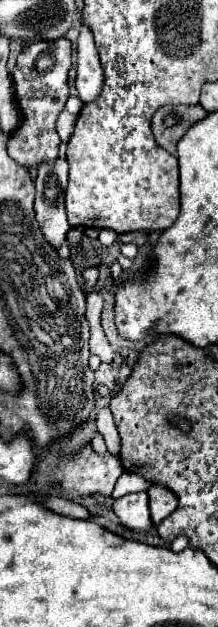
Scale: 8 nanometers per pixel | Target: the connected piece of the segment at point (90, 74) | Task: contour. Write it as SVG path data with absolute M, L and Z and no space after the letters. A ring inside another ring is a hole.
M82 25L77 49L75 87L78 89L78 97L82 99L82 103L92 103L94 97L98 97L102 91L104 75L102 75L102 65L98 59L97 49L94 47L92 31L86 25Z

